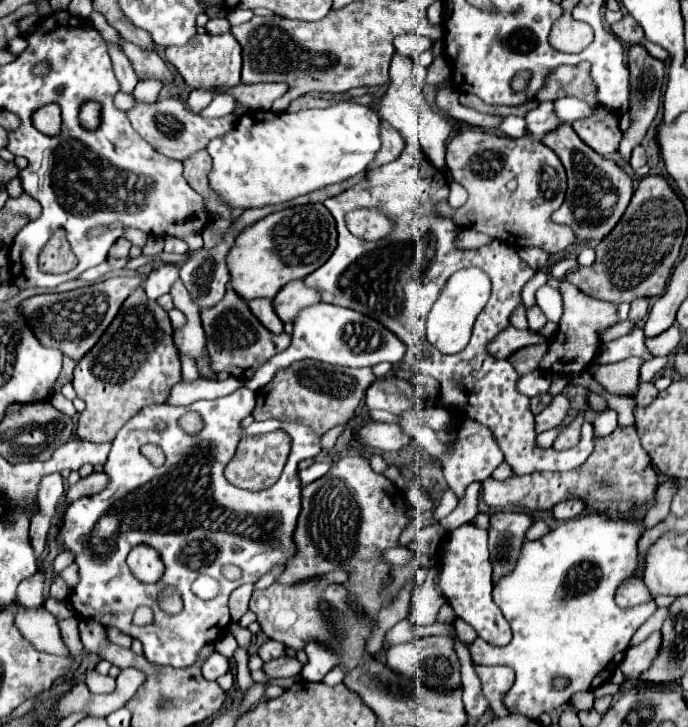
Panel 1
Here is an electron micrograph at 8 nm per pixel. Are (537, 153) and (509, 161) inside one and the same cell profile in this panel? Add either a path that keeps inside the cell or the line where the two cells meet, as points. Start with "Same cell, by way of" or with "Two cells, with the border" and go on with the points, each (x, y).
Same cell, by way of (525, 159)

